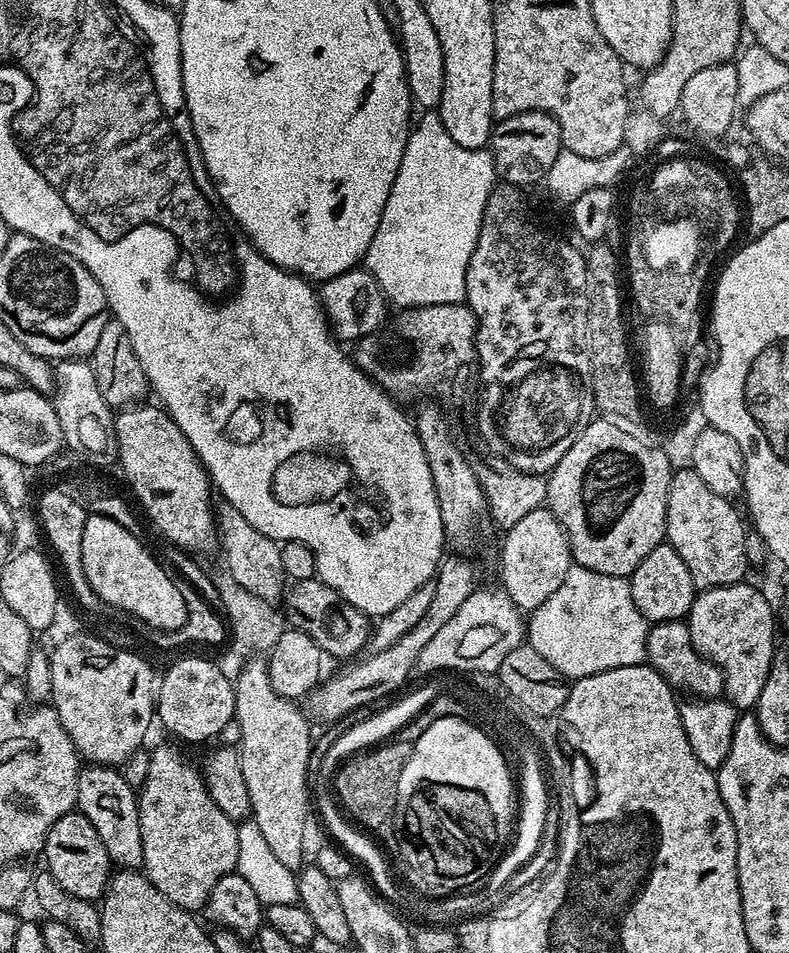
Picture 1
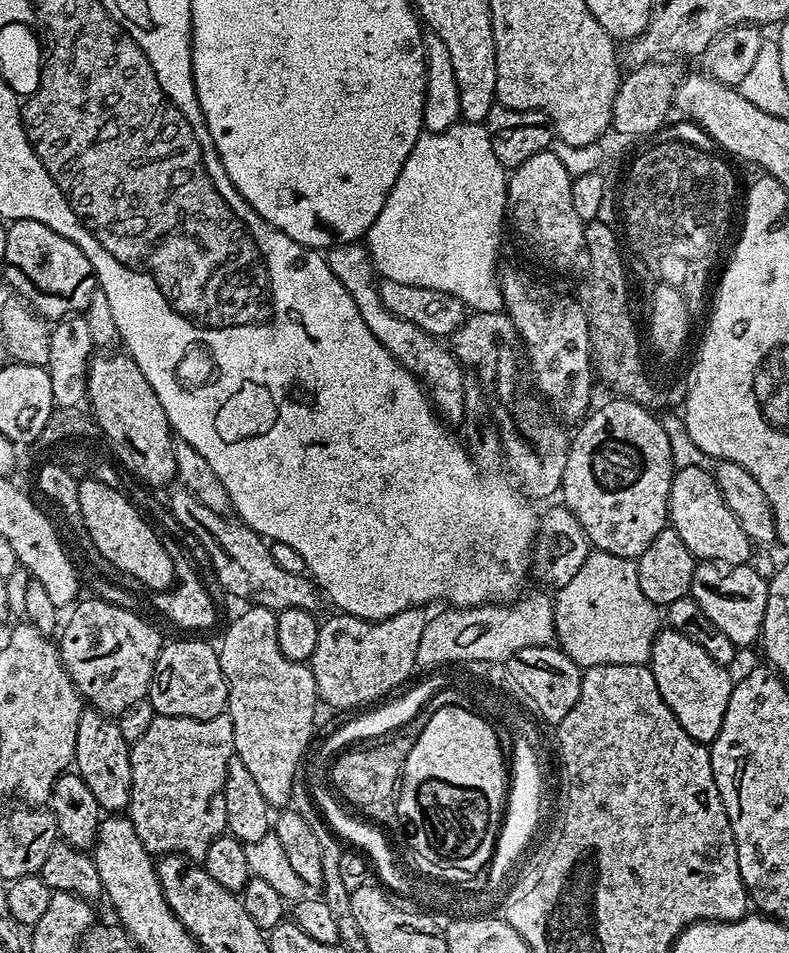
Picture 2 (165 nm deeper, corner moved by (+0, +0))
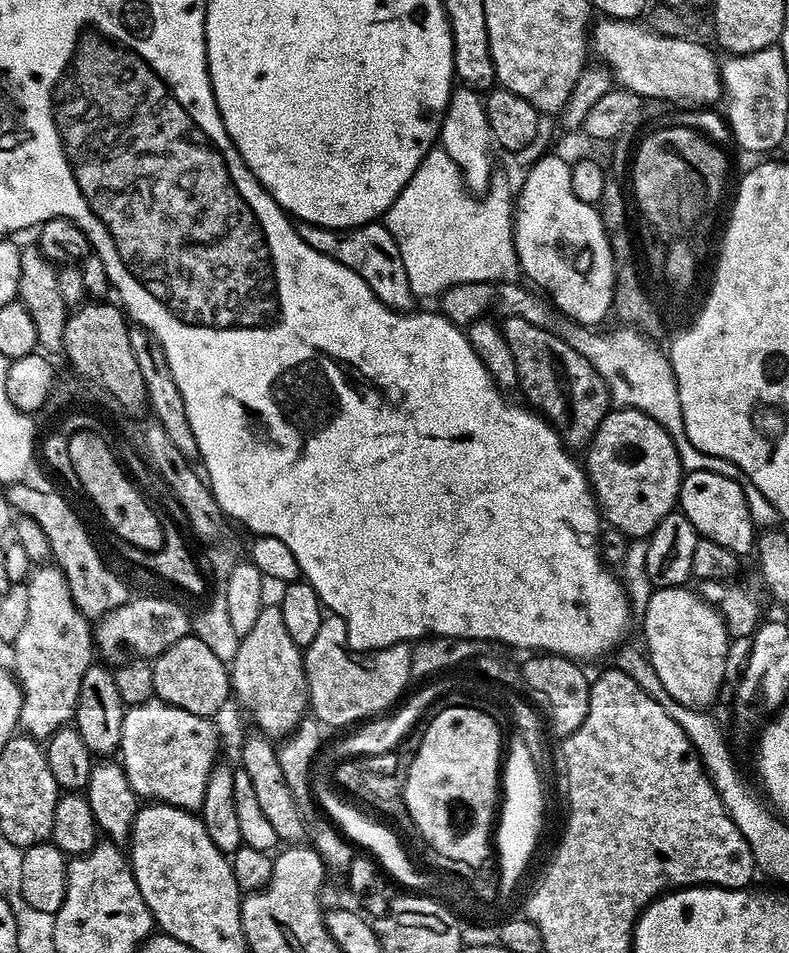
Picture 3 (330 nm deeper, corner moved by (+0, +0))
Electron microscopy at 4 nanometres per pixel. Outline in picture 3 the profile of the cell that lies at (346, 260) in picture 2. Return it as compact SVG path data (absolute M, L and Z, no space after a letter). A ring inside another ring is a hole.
M373 222L357 228L327 228L317 224L296 224L296 232L314 250L334 258L334 262L342 262L386 306L395 312L410 312L417 307L418 298L410 290L410 278L406 278L406 266L402 266L402 254L398 254L398 242L390 234L387 223Z

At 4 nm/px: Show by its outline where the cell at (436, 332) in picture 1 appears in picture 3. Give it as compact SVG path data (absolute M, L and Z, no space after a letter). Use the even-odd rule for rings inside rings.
M509 316L502 331L516 359L519 387L524 387L523 399L560 433L569 449L587 449L592 435L610 411L606 382L577 350L559 339L557 333L547 332L521 316Z

